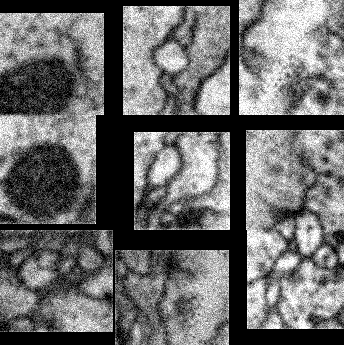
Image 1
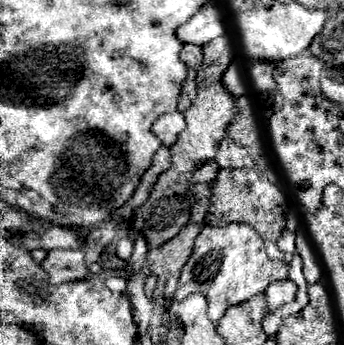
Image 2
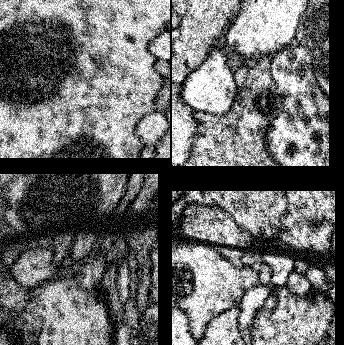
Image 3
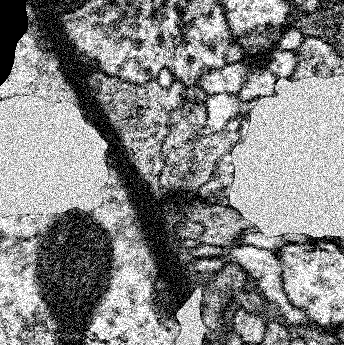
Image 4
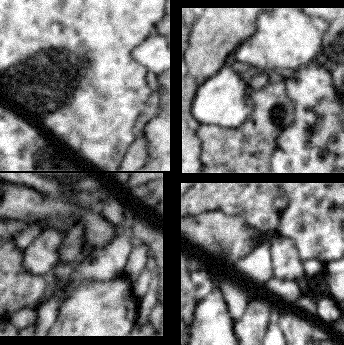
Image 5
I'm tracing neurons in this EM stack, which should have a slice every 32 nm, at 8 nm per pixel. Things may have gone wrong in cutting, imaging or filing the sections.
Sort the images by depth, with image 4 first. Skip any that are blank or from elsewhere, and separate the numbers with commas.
4, 5, 1, 3, 2

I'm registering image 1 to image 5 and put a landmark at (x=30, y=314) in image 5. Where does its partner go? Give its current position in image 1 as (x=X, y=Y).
(x=27, y=326)

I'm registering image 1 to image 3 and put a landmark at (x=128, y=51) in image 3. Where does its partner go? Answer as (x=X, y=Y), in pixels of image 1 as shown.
(x=136, y=66)

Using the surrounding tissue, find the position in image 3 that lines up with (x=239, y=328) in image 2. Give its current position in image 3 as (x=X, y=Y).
(x=221, y=335)

